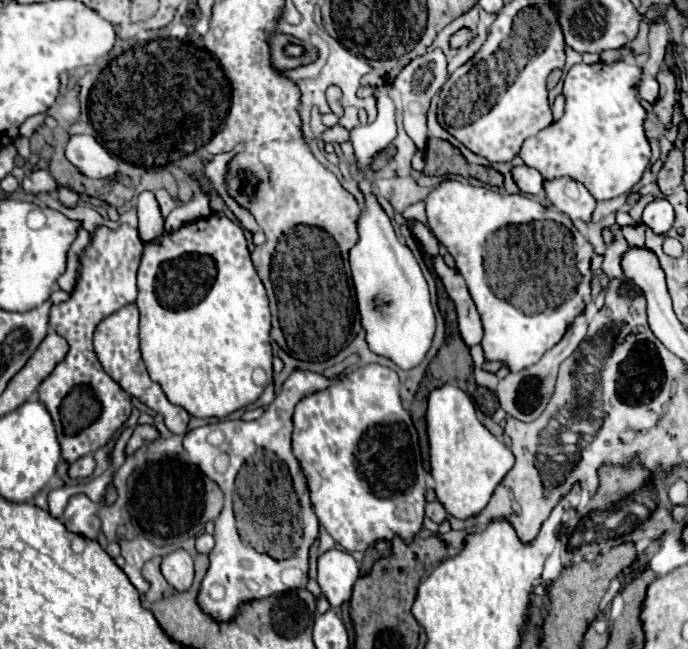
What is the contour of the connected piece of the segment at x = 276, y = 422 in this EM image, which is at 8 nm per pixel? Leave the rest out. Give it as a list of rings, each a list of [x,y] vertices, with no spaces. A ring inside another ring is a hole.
[[[298,368],[282,384],[280,394],[274,398],[274,402],[268,406],[262,418],[250,422],[228,420],[220,424],[208,424],[190,430],[184,436],[184,448],[192,464],[196,464],[224,492],[224,508],[214,522],[216,546],[210,552],[210,566],[196,598],[200,610],[216,622],[232,622],[238,616],[240,606],[250,600],[262,600],[278,592],[304,588],[308,584],[308,550],[312,542],[318,538],[318,518],[308,498],[306,478],[300,470],[298,460],[290,450],[292,412],[300,398],[316,390],[324,390],[330,384],[332,380],[328,380],[326,376]],[[214,430],[220,430],[224,434],[224,440],[220,444],[210,442],[210,434]],[[218,454],[228,454],[230,458],[226,472],[214,470],[214,460]],[[232,494],[234,494],[234,514],[232,514]]]

